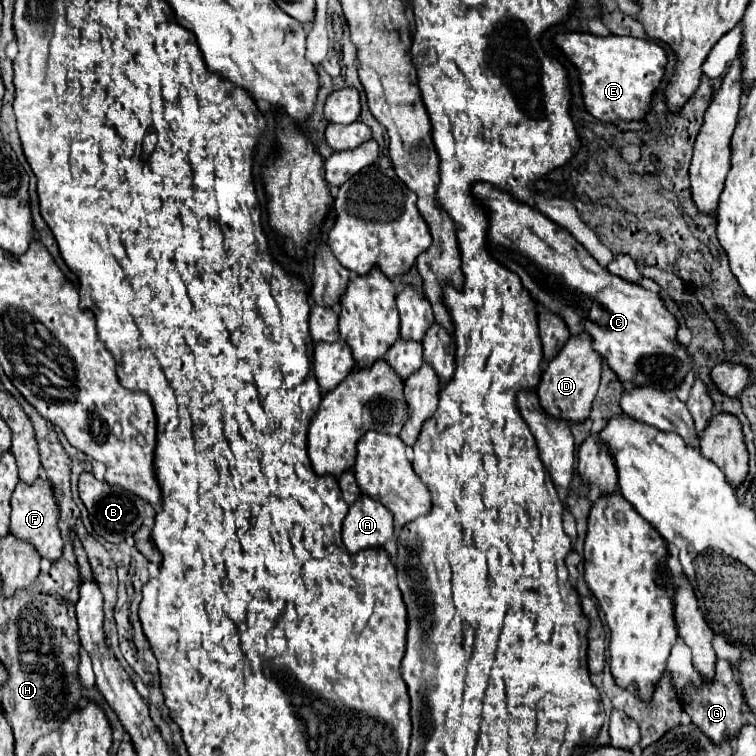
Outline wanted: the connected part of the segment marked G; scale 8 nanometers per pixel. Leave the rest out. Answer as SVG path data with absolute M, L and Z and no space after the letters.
M717 660L717 674L713 682L703 682L703 688L697 690L691 686L691 704L687 704L687 714L691 722L713 742L721 744L723 740L737 738L739 730L747 724L747 720L741 714L741 704L743 704L743 692L735 680L733 668L725 660Z

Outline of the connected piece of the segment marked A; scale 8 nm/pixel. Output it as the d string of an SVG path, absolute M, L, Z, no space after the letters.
M359 496L343 520L343 544L347 550L355 554L365 548L381 548L391 536L391 512L369 496Z

